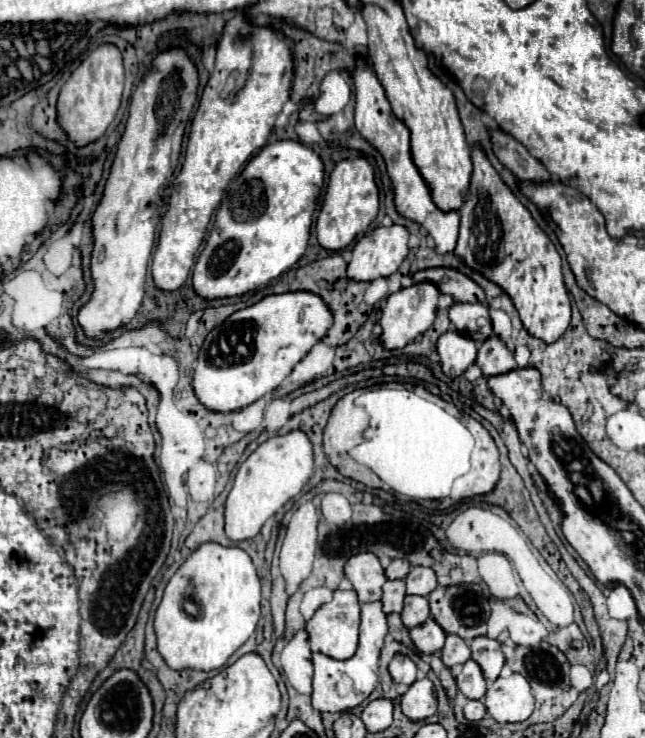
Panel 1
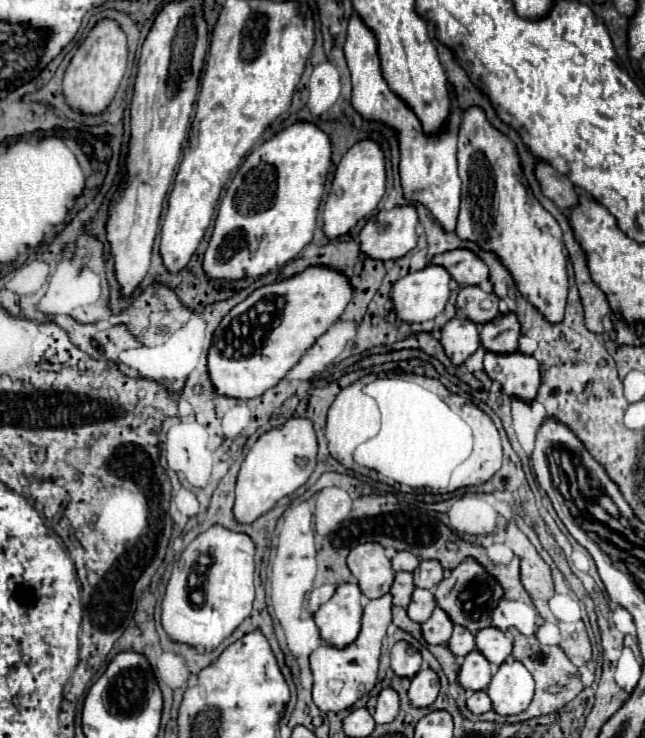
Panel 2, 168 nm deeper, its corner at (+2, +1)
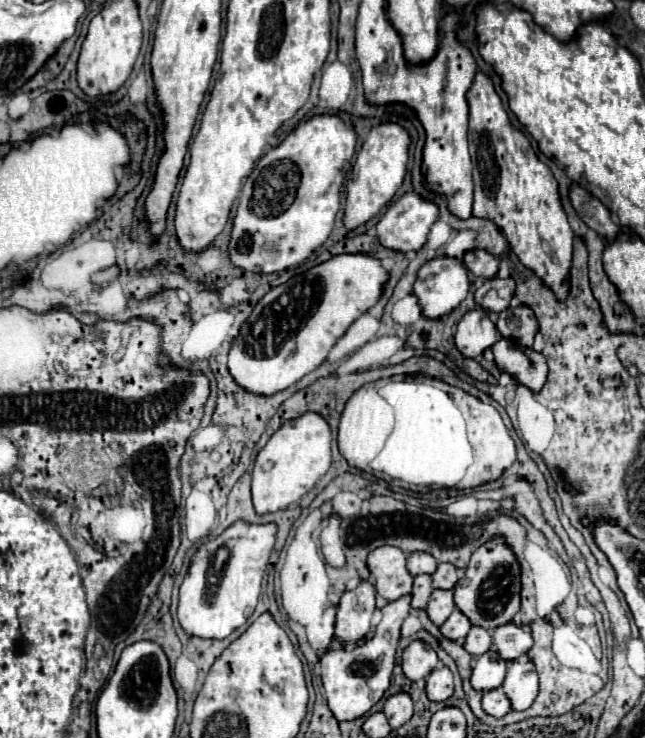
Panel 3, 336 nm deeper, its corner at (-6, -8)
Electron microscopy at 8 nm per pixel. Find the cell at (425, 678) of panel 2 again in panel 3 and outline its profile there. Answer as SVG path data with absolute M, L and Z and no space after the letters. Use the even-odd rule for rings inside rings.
M440 665L426 677L426 695L430 701L446 701L454 691L452 673L448 667Z

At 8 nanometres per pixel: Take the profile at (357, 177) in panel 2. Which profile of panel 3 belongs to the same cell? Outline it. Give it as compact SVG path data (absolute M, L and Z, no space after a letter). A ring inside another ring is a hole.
M382 123L374 127L364 141L356 163L352 167L352 173L348 175L346 183L346 209L344 209L344 227L348 231L364 225L374 215L378 215L394 197L398 187L404 181L406 175L406 163L408 163L408 133L396 125L396 123Z

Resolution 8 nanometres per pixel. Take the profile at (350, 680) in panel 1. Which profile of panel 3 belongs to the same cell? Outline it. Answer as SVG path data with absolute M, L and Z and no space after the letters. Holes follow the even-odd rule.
M404 595L382 607L382 621L376 627L374 639L354 647L352 651L344 651L344 649L328 651L320 659L320 667L322 667L320 677L326 691L326 701L332 715L338 721L350 721L362 717L364 713L370 711L372 705L376 705L382 699L384 691L390 687L396 645L400 639L400 625L408 617L410 599L412 599L410 595Z

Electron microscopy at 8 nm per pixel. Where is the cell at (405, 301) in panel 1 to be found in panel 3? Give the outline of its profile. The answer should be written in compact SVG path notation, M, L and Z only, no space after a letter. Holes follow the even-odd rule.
M438 257L424 263L414 283L414 295L426 319L440 319L442 315L448 315L450 311L454 311L466 299L468 289L470 289L470 277L466 267L462 265L460 259L450 259L450 257Z

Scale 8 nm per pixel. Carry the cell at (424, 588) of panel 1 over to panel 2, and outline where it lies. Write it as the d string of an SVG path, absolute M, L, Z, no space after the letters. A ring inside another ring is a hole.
M422 560L420 566L414 570L414 584L418 588L432 590L444 578L444 568L438 560Z

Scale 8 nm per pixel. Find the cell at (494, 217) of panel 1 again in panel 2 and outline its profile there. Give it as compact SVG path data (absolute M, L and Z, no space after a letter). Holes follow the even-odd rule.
M470 106L464 112L458 134L458 174L462 178L462 206L456 234L462 240L476 240L484 250L496 252L514 276L518 290L548 320L560 322L568 294L562 230L526 184L516 144L492 126L478 106Z

